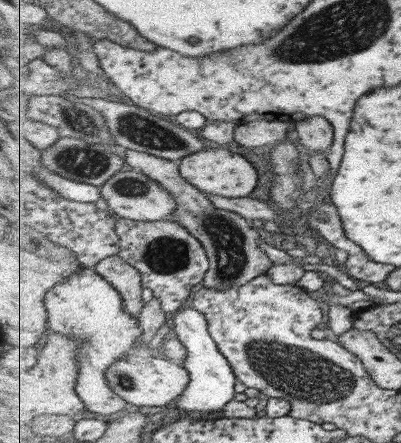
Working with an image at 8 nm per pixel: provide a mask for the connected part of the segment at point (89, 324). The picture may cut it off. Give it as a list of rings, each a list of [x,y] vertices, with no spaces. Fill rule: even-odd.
[[[93,267],[83,268],[81,272],[66,278],[63,284],[55,286],[45,296],[45,305],[49,309],[50,331],[63,333],[83,344],[78,357],[76,392],[87,410],[99,414],[107,423],[113,422],[116,416],[131,409],[131,404],[110,388],[106,373],[114,363],[127,356],[128,351],[138,352],[137,342],[144,335],[139,319],[125,313],[123,297],[119,291]]]

